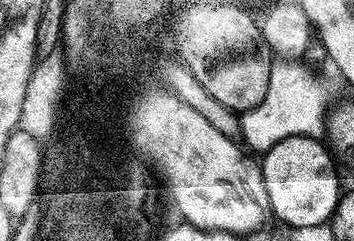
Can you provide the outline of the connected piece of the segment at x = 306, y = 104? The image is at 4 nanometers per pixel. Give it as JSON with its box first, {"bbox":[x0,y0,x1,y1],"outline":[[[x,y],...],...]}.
{"bbox":[241,61,331,153],"outline":[[[291,61],[295,63],[272,62],[271,72],[269,73],[268,89],[265,91],[265,97],[260,104],[256,105],[251,111],[244,111],[241,115],[241,139],[244,144],[248,143],[253,150],[258,153],[265,153],[273,145],[285,141],[298,135],[307,135],[310,137],[319,137],[324,134],[327,122],[329,120],[329,108],[327,102],[331,99],[331,91],[323,84],[323,79],[319,75],[314,75],[303,61]]]}

